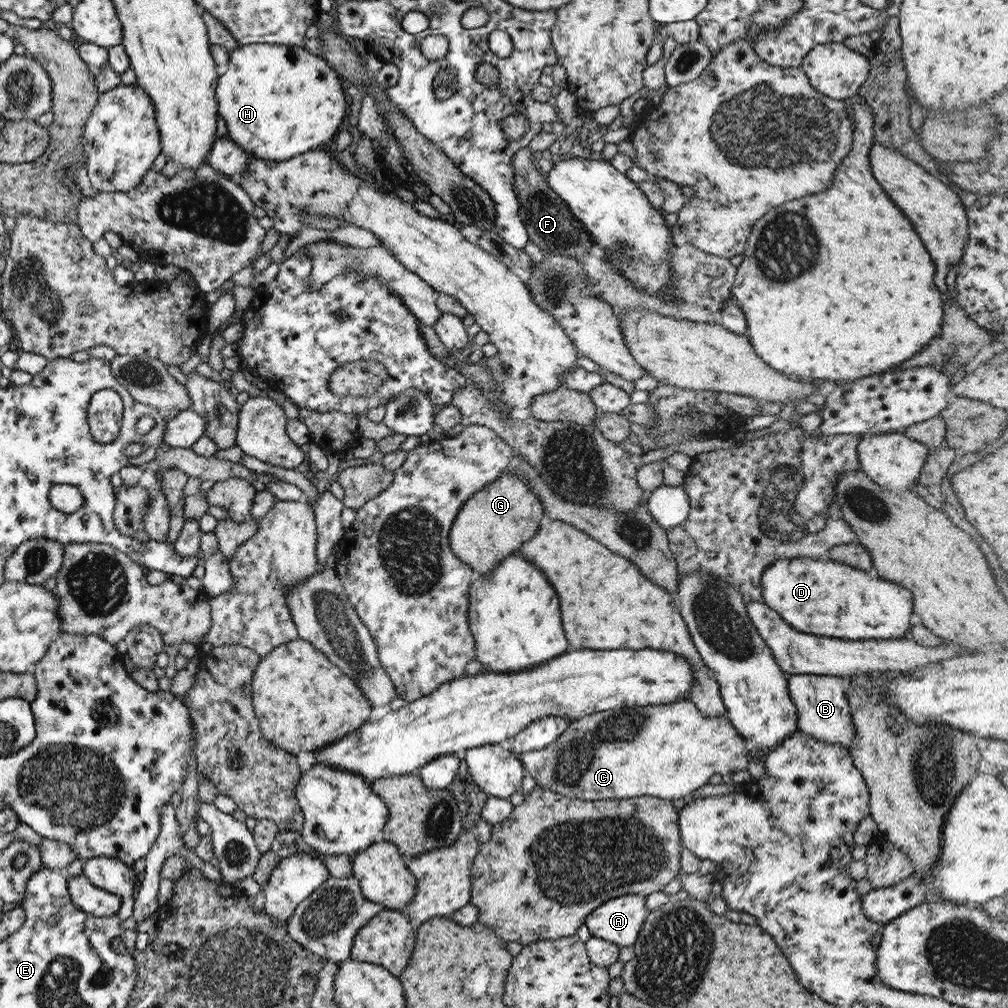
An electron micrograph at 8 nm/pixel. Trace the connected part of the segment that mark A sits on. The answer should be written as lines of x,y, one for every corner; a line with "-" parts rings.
627,894
607,900
584,918
590,936
627,948
635,942
648,910
645,896

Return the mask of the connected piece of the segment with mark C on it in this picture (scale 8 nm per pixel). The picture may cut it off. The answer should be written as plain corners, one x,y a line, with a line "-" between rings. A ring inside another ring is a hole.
686,696
683,701
677,703
648,705
645,707
615,708
613,710
595,712
589,716
577,718
574,721
571,721
566,726
564,732
554,742
547,744
545,748
539,751
515,755
515,757
521,761
521,767
523,767
524,772
535,781
536,786
547,788
547,790
551,790
551,792
555,792
555,794
561,796
567,796
572,799
594,801
601,799
635,798
635,796
649,795
655,798
672,801
677,798
688,799
696,788
707,784
707,782
713,781
717,776
727,773
732,774
735,771
747,768
747,760
745,756
746,751
743,749
744,742
745,740
737,735
737,730
733,728
733,725
725,715
713,718
703,717

